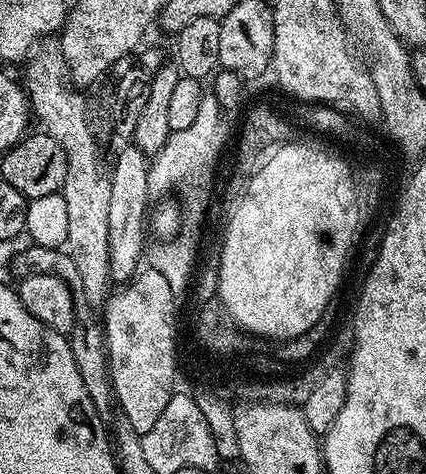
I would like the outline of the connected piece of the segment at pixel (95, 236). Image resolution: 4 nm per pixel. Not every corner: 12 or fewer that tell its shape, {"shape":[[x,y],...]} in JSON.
{"shape":[[59,37],[24,68],[39,129],[66,152],[66,253],[86,304],[113,285],[111,184]]}

